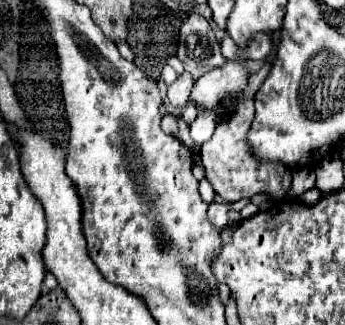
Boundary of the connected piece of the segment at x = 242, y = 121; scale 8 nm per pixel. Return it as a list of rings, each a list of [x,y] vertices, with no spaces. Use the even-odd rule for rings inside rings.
[[[267,62],[259,72],[249,76],[249,90],[245,88],[245,100],[237,100],[237,108],[217,126],[211,140],[207,140],[201,146],[201,160],[205,166],[207,180],[211,182],[215,192],[229,204],[247,200],[255,194],[269,194],[273,200],[283,200],[289,196],[289,190],[291,190],[291,170],[285,164],[257,160],[257,156],[253,156],[253,150],[249,150],[249,140],[247,140],[247,130],[255,114],[253,98],[257,88],[269,74],[269,70],[271,70],[271,64]]]

